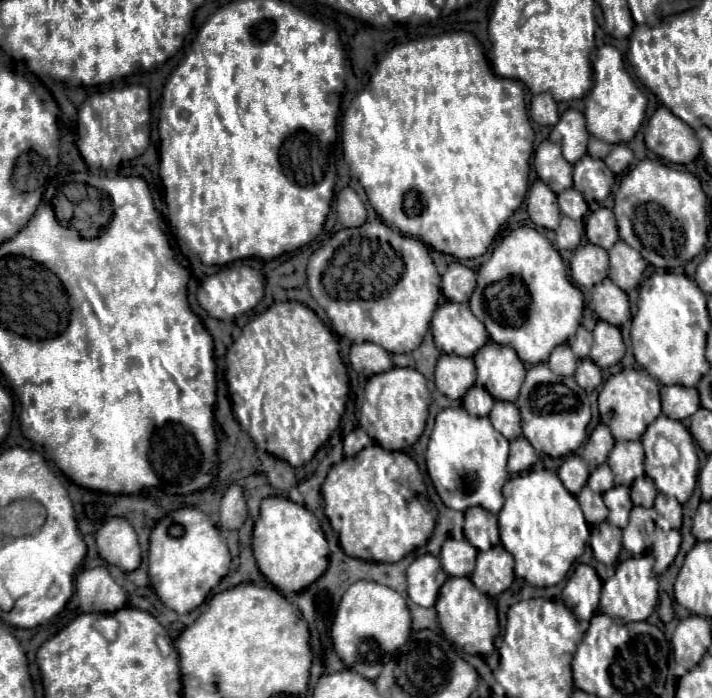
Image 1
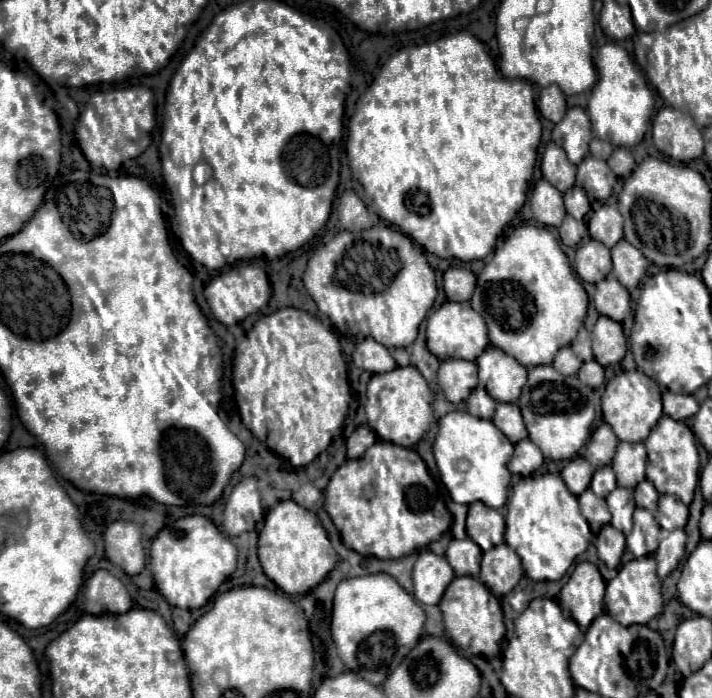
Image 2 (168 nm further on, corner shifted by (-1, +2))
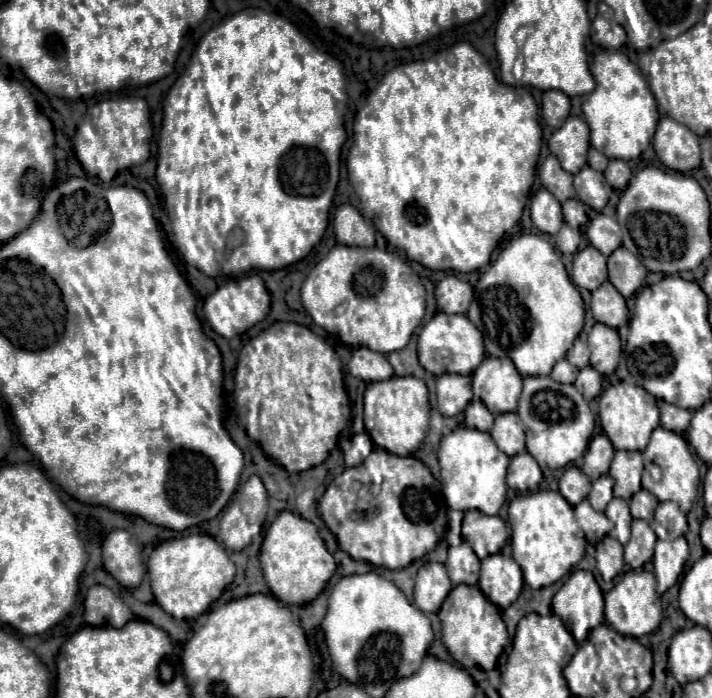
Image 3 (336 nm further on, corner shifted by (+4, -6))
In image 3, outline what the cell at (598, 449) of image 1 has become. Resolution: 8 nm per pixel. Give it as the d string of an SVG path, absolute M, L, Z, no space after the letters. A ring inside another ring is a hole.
M605 434L595 435L588 445L588 451L584 454L584 464L581 469L590 479L598 479L600 475L608 473L612 455L614 447L610 439Z

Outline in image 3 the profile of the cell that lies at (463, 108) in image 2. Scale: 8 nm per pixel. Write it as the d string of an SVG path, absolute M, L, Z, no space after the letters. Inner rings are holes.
M458 42L446 51L436 53L430 59L402 63L392 71L388 71L378 83L378 87L368 95L366 105L360 109L360 125L356 113L352 131L354 131L354 143L346 157L348 181L358 193L360 205L370 215L376 229L386 237L390 245L406 251L408 259L418 261L428 269L440 269L440 271L452 269L458 273L476 271L490 261L492 252L499 246L506 231L520 221L538 167L538 153L542 141L542 129L538 123L538 105L526 87L510 87L500 83L486 57L478 53L470 43Z

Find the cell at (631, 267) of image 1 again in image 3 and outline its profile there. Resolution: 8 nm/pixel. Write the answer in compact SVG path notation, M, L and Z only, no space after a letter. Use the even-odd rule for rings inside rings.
M618 247L608 257L608 273L610 273L610 283L620 291L620 295L628 299L640 289L648 269L628 249Z

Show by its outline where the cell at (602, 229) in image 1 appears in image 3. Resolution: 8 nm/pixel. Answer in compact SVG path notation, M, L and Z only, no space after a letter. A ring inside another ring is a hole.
M598 213L586 231L592 247L596 247L604 257L608 257L616 247L620 247L620 225L614 217Z

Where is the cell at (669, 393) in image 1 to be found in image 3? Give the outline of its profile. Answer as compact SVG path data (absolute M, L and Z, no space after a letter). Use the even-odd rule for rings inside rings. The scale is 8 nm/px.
M658 401L658 409L660 409L660 425L664 429L674 433L682 433L688 429L688 423L692 419L692 413L688 409L680 409L666 401Z

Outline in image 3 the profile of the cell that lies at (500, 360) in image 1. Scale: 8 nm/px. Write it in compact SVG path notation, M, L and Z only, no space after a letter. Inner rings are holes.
M486 357L472 374L472 391L472 399L480 399L492 411L493 426L500 413L516 411L522 377L508 357Z

